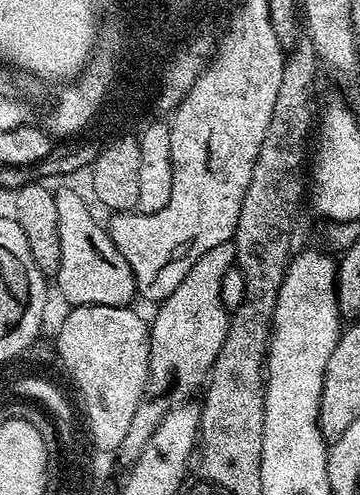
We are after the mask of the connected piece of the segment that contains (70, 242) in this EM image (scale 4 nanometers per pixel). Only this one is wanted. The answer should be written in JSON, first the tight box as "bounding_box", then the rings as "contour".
{"bounding_box":[54,191,137,307],"contour":[[[58,191],[55,193],[58,204],[58,241],[62,244],[62,264],[58,264],[58,272],[54,286],[60,289],[62,297],[68,301],[69,307],[74,306],[126,306],[137,297],[136,281],[130,272],[130,264],[118,252],[107,229],[98,220],[90,216],[90,210],[75,192]]]}

